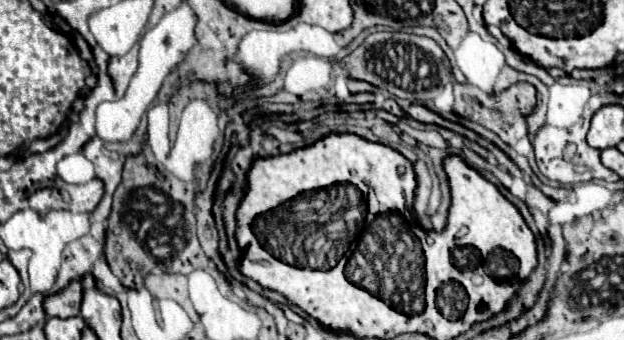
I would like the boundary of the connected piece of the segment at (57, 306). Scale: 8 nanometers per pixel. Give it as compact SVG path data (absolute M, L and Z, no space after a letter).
M81 282L69 284L69 288L61 290L55 296L45 298L45 312L51 318L73 318L81 312L81 300L83 300L83 286Z

